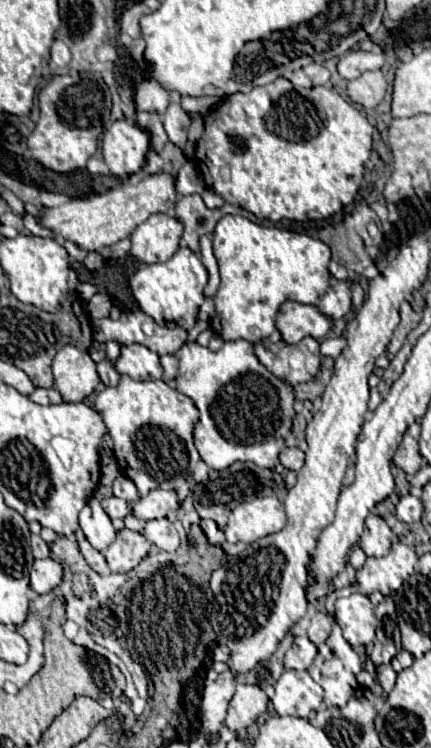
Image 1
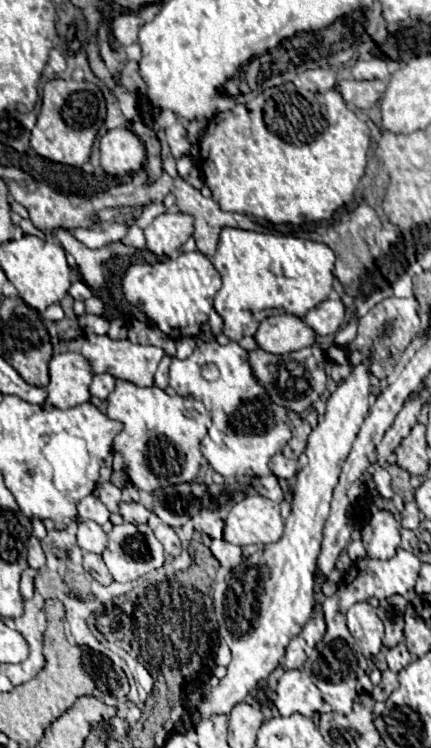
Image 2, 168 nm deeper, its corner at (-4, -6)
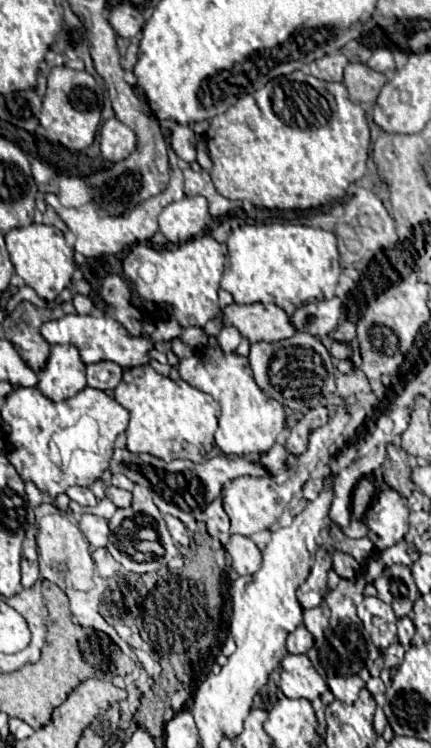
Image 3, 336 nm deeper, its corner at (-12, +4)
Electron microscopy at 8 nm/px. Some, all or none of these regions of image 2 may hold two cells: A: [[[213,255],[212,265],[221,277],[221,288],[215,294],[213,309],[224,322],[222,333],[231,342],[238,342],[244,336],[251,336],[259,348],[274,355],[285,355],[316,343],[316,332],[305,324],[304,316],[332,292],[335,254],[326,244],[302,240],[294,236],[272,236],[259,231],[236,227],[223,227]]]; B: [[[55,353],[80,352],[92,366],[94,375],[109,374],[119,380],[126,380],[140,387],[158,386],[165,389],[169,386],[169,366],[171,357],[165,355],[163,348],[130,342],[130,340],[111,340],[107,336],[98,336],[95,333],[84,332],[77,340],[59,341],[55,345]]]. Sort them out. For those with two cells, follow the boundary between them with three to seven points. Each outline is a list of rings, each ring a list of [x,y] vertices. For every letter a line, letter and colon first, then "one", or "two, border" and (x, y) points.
A: two, border (302, 319), (292, 313), (275, 311), (259, 324), (253, 336)
B: two, border (164, 354), (154, 372), (154, 384)

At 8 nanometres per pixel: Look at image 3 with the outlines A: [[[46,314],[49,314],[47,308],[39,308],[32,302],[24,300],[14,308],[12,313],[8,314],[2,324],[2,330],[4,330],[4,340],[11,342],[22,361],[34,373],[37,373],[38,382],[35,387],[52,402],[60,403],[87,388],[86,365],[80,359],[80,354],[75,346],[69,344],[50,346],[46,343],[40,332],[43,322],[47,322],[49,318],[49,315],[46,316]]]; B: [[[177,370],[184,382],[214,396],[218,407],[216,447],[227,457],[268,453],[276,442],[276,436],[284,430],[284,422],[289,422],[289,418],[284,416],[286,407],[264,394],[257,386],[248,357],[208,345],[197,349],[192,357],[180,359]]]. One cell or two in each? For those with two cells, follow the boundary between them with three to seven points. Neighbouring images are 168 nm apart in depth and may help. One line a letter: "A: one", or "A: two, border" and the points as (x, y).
A: two, border (50, 346), (48, 348), (49, 354), (43, 363), (43, 368), (37, 373)
B: one

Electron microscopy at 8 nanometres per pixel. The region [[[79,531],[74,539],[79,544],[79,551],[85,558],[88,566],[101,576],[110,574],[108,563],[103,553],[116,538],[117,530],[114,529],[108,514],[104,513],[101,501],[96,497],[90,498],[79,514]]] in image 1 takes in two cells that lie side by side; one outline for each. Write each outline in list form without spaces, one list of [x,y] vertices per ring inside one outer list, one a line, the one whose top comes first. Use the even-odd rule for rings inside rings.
[[[96,497],[90,498],[79,514],[79,529],[88,539],[91,546],[104,553],[116,538],[117,530],[114,529],[108,514],[104,513],[101,501]]]
[[[81,530],[77,531],[74,537],[74,539],[77,540],[77,544],[79,544],[79,551],[81,552],[82,557],[85,558],[88,566],[96,571],[96,573],[102,574],[101,576],[105,576],[104,574],[110,574],[110,569],[105,556],[103,556],[103,553],[100,553],[99,550],[96,550],[96,548],[91,546]]]

